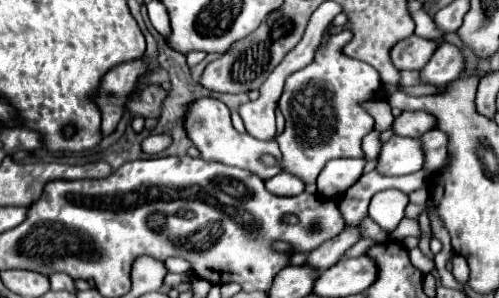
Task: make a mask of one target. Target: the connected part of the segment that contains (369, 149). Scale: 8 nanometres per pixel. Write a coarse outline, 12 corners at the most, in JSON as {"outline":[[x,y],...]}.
{"outline":[[372,130],[362,140],[366,161],[378,157],[380,132]]}

